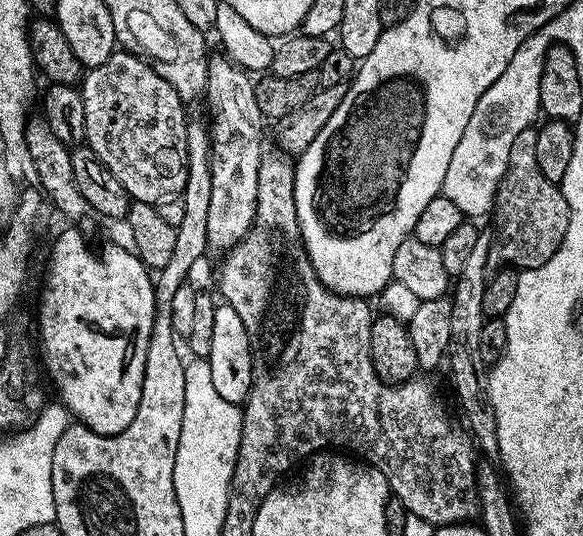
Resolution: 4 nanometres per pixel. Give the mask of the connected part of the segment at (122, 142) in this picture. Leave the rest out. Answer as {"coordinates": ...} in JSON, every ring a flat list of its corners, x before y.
{"coordinates":[[129,49,114,50,103,65,88,68,79,84,83,97,83,117,85,118,85,143,119,177,119,185,127,189,130,200,139,203,156,204,161,199,180,196,187,181,187,129,190,120,185,119,186,104,159,77,157,68,142,56]]}

